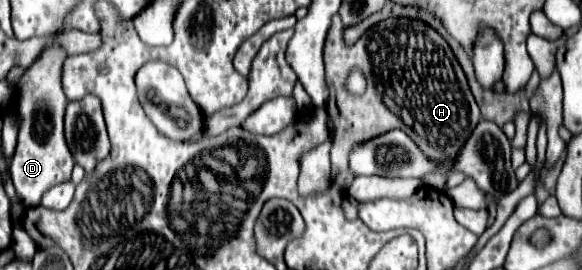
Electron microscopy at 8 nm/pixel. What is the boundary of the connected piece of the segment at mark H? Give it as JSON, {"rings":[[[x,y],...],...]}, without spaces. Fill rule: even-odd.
{"rings":[[[332,17],[332,29],[328,31],[324,47],[324,65],[330,89],[326,111],[330,117],[334,183],[340,183],[344,191],[352,183],[354,175],[348,169],[348,153],[352,147],[390,129],[402,129],[412,137],[412,141],[416,141],[418,149],[430,161],[436,161],[438,173],[422,177],[422,183],[444,191],[446,179],[464,147],[464,141],[468,141],[472,129],[476,129],[480,121],[480,109],[450,45],[436,29],[428,27],[428,23],[418,17],[382,19],[352,47],[344,45],[342,33],[344,25],[340,17]],[[352,67],[360,67],[368,79],[368,89],[362,97],[352,97],[342,87],[344,77]]]}

